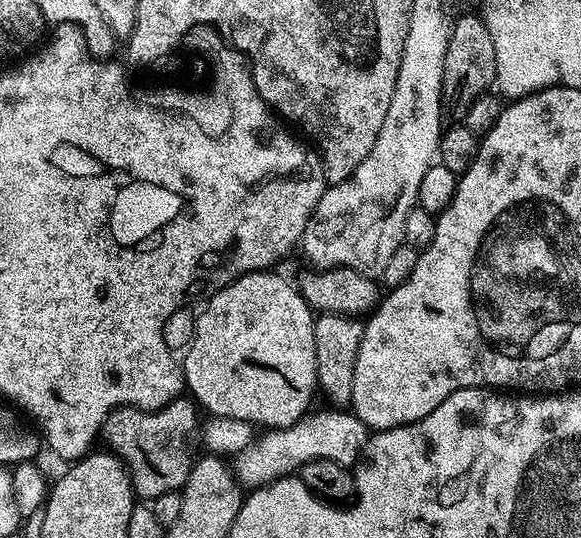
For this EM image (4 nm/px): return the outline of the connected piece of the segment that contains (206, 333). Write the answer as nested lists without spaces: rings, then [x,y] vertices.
[[[259,271],[257,273],[246,273],[243,277],[237,277],[230,285],[209,294],[210,302],[202,309],[198,322],[194,325],[194,338],[190,341],[190,350],[186,353],[186,361],[181,362],[184,374],[184,385],[189,396],[199,406],[203,405],[207,414],[216,417],[227,417],[228,419],[244,419],[255,427],[265,427],[267,430],[284,429],[296,423],[311,408],[310,400],[316,397],[316,386],[318,376],[316,375],[316,339],[314,338],[315,314],[312,312],[306,300],[302,298],[301,292],[294,289],[282,277],[277,277],[274,271]]]

